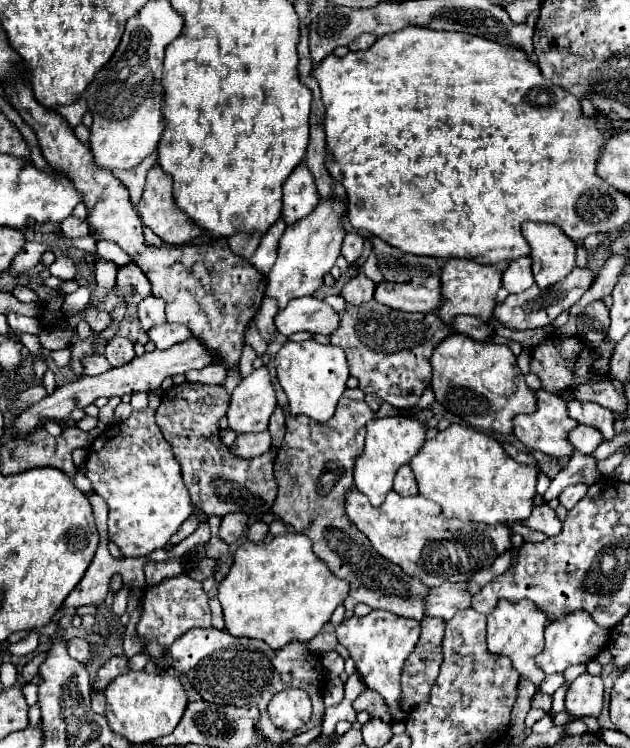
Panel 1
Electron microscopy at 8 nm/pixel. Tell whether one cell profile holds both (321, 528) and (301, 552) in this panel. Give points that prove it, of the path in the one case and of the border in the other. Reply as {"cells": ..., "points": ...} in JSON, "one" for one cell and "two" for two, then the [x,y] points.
{"cells":"two","points":[[290,530],[304,534],[311,539],[313,552],[316,552],[316,555],[321,557],[321,560],[327,564],[334,575]]}

